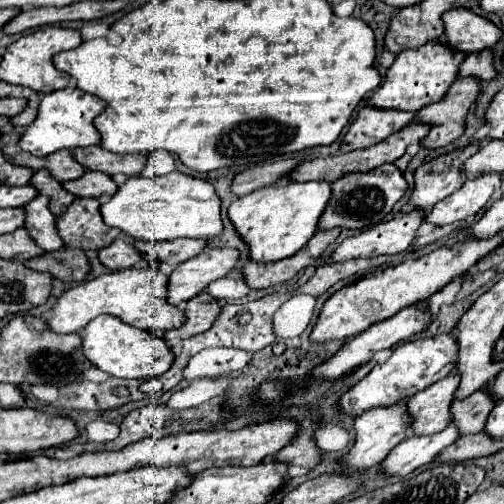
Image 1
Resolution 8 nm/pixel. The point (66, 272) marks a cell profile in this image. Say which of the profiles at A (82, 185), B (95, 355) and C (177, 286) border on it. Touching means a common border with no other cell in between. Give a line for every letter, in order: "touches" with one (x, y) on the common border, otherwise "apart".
A: apart
B: apart
C: apart

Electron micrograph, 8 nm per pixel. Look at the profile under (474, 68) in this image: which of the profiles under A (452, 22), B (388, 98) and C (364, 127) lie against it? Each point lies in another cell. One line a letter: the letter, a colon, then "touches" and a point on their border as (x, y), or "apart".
A: touches (479, 51)
B: touches (461, 65)
C: apart

